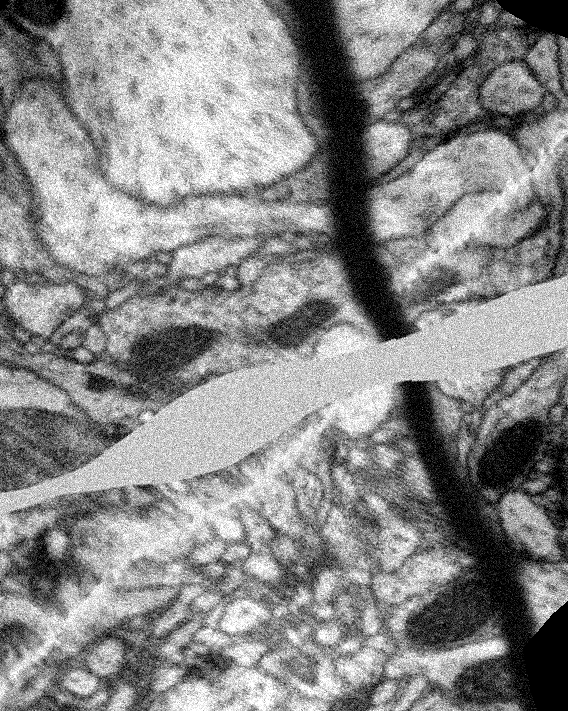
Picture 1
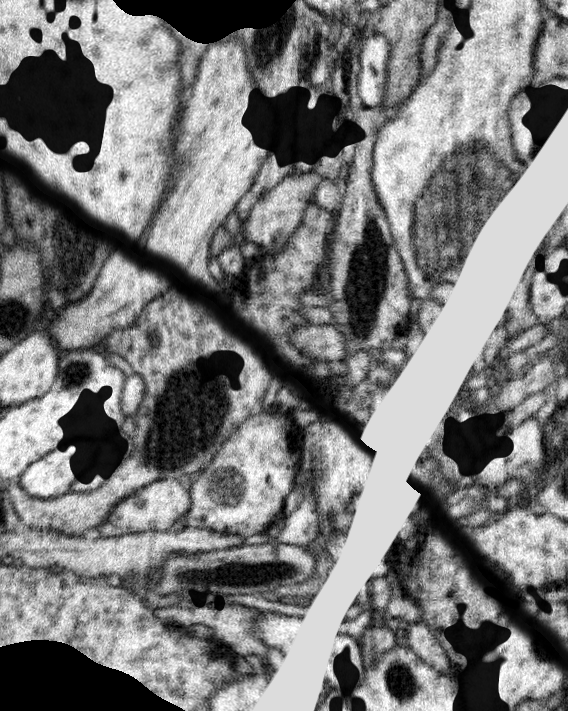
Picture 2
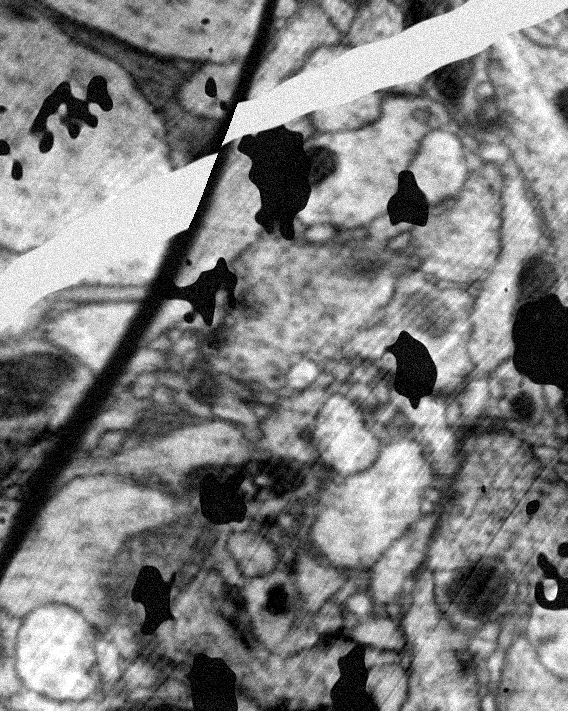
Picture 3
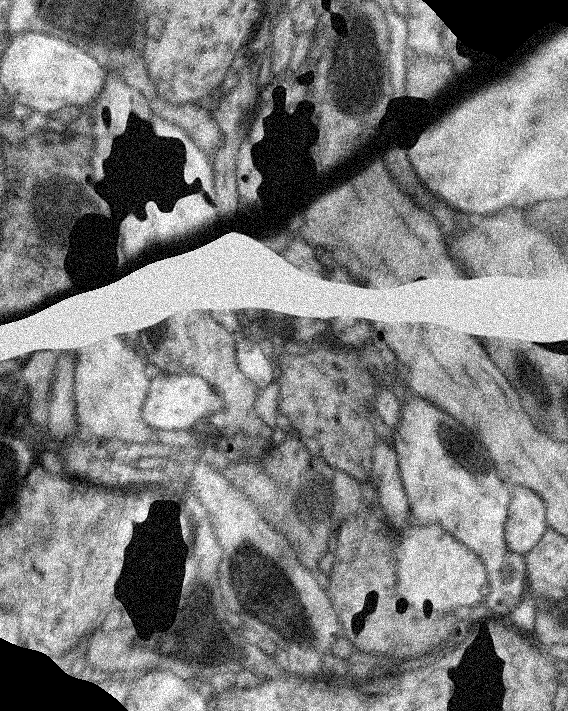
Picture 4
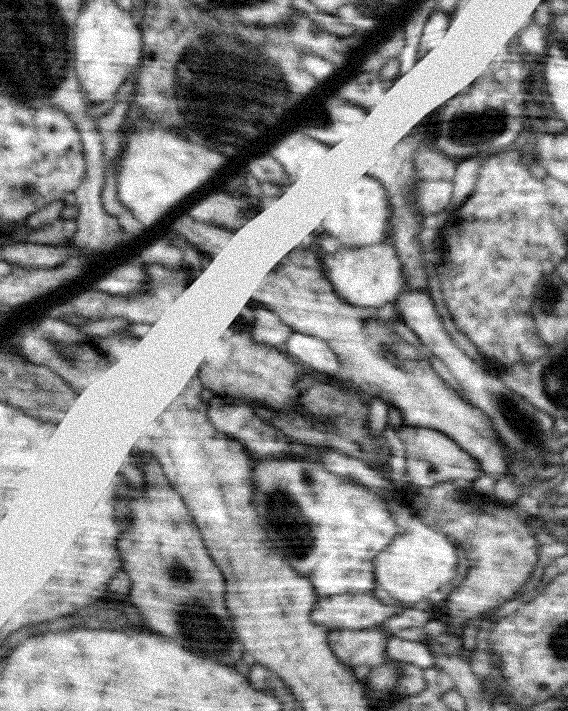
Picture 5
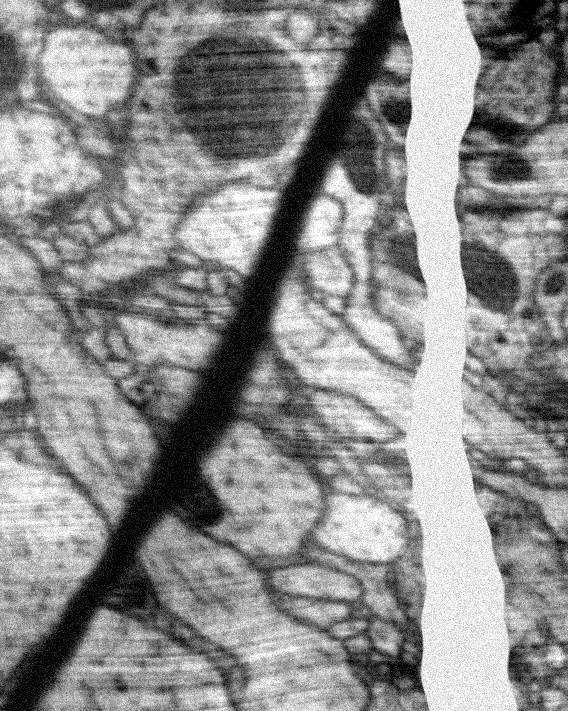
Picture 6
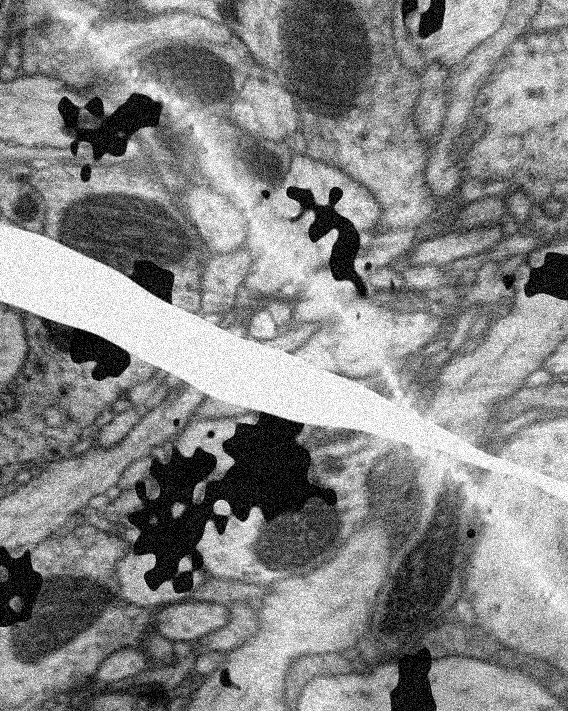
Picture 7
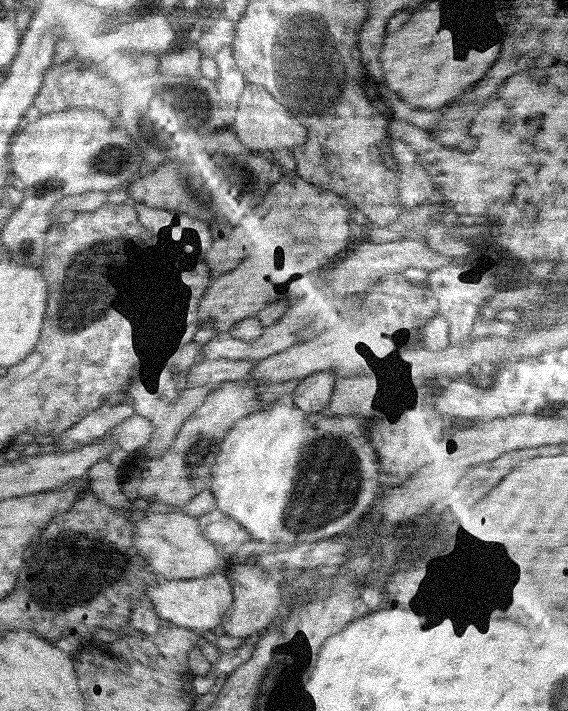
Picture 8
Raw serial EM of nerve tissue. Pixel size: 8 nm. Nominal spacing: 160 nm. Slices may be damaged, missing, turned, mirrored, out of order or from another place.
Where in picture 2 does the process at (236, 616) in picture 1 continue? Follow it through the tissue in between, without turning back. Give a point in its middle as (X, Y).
(519, 454)

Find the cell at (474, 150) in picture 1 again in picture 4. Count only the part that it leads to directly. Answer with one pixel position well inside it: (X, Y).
(448, 471)

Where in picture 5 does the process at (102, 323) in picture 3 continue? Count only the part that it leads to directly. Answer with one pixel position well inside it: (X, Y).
(272, 615)

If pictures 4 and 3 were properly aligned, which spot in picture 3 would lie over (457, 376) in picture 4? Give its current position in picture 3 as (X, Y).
(231, 193)

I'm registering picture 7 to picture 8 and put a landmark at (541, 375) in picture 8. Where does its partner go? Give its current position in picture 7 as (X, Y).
(546, 350)

